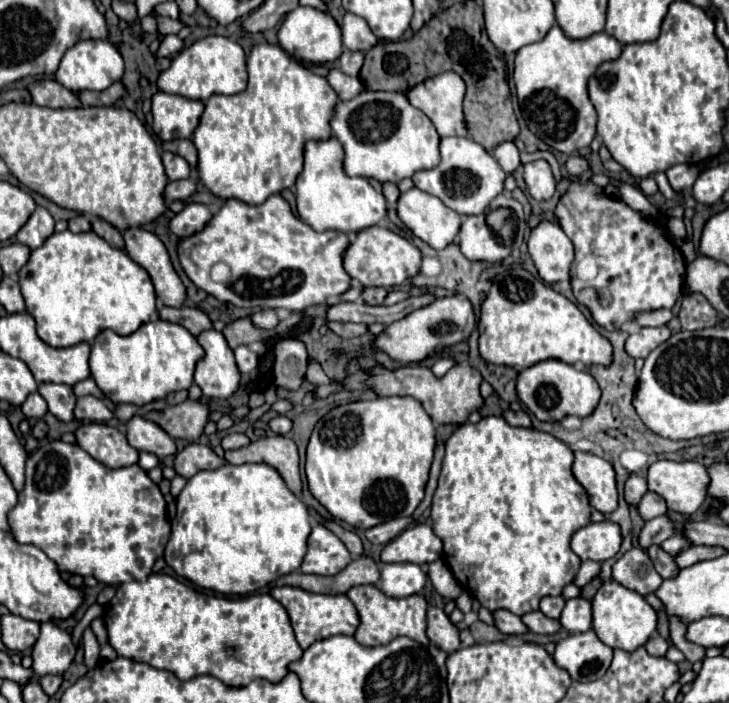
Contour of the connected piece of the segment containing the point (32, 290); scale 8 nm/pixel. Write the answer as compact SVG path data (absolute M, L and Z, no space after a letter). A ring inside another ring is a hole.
M54 232L40 248L32 250L28 264L19 272L19 284L26 300L26 312L36 320L38 336L54 348L92 342L102 330L108 328L120 336L128 336L144 322L150 322L156 314L156 294L148 272L144 272L144 268L140 268L122 250L108 246L108 242L94 232Z

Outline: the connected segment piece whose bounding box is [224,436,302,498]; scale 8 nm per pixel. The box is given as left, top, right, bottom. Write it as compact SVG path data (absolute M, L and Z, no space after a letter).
M270 436L260 438L248 448L228 450L226 462L230 464L250 464L250 462L264 462L280 472L288 488L300 498L302 496L302 478L300 478L300 458L296 444L286 436Z

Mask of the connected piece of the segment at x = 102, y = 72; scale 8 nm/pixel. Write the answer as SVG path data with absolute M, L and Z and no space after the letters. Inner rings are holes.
M80 40L76 46L72 46L64 54L54 80L58 84L62 84L64 88L72 90L74 94L80 90L102 92L108 86L112 86L114 82L118 82L122 78L122 74L124 74L124 60L114 44L110 44L106 40Z

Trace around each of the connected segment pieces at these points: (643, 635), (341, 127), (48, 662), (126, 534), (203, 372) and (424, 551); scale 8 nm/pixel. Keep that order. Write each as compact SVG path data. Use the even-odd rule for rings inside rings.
M614 580L604 582L604 586L596 592L592 600L592 610L594 610L592 628L598 634L598 638L610 648L620 648L624 652L634 652L636 648L644 646L658 624L658 616L654 608L646 602L646 598L640 596L638 592L624 588L622 584L616 584Z
M360 92L352 100L338 102L330 126L344 148L348 176L398 184L418 170L430 170L440 164L440 136L432 120L414 108L402 92Z
M42 622L40 624L40 636L34 644L34 672L38 676L46 674L64 674L70 662L74 660L76 648L72 644L72 638L66 630L58 628L52 622Z
M56 440L56 442L44 442L42 446L38 446L26 460L26 484L24 488L18 492L18 504L8 512L8 526L10 526L10 532L14 536L14 540L18 544L34 544L38 546L40 550L46 552L46 556L56 564L58 572L70 572L70 574L80 574L80 576L94 576L98 582L102 584L108 584L108 586L118 586L118 584L124 584L124 582L132 582L132 580L138 580L138 582L144 582L150 574L152 574L152 566L154 562L164 554L164 548L166 548L166 542L170 538L170 522L166 518L166 500L160 492L160 488L148 478L148 474L138 466L126 466L126 468L118 468L118 470L112 470L112 468L106 468L104 464L96 462L88 452L84 452L80 446L76 444L66 444L62 440Z
M202 332L198 336L206 356L196 364L194 382L200 386L204 398L228 400L240 386L240 370L234 360L234 352L226 344L222 332Z
M414 524L384 546L380 560L430 564L438 560L440 554L442 554L442 544L440 538L432 532L432 528L428 524Z

